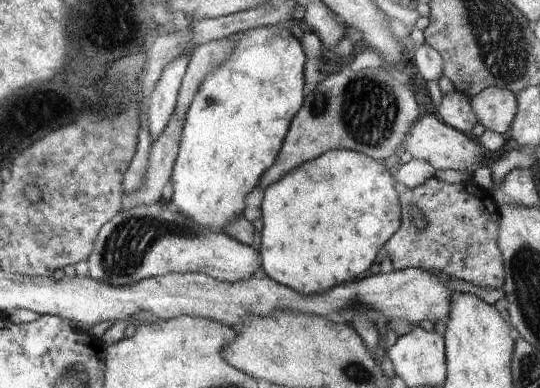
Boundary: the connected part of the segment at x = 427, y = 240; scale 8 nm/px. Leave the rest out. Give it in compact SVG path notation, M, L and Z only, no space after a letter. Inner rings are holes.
M430 177L423 185L408 189L395 181L394 189L400 205L400 229L383 246L383 254L396 268L421 268L423 271L444 273L452 280L461 279L478 287L502 288L505 271L502 253L496 245L498 212L487 191L472 181L444 183ZM408 205L418 207L426 219L426 227L418 231L412 225Z

